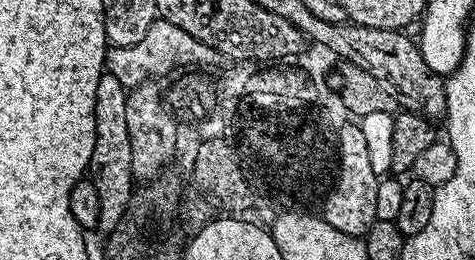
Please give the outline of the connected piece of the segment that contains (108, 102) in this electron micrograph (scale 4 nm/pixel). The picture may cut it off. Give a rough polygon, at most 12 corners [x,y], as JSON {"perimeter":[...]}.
{"perimeter":[[96,84],[96,148],[89,177],[100,196],[98,230],[120,224],[136,189],[128,89]]}

